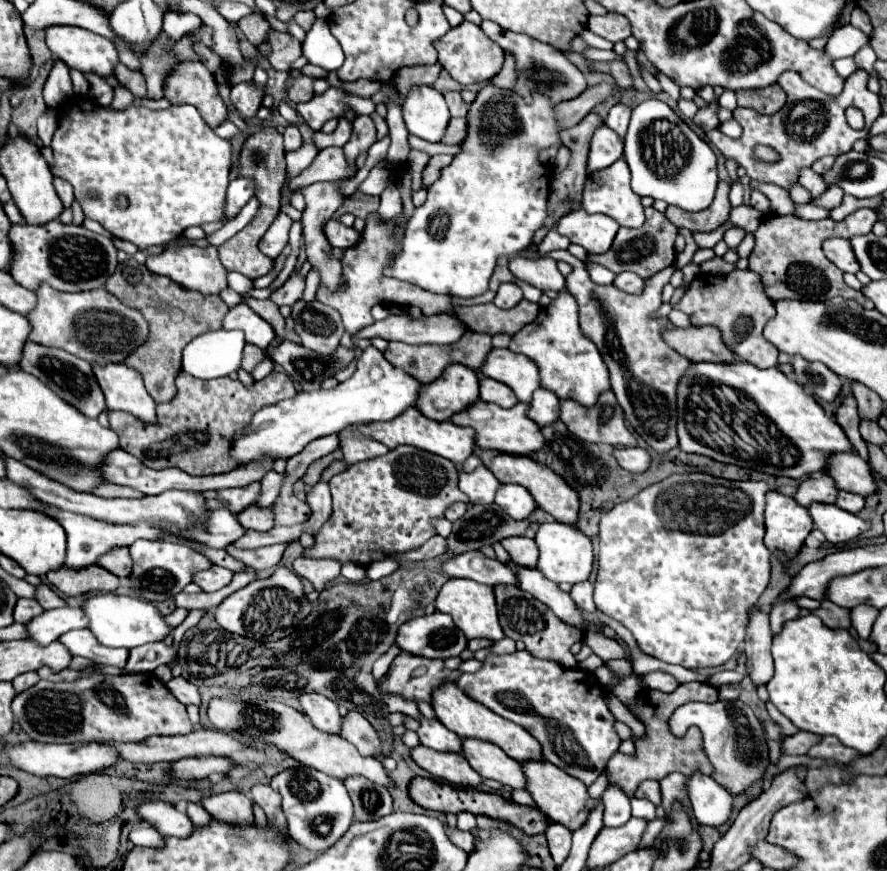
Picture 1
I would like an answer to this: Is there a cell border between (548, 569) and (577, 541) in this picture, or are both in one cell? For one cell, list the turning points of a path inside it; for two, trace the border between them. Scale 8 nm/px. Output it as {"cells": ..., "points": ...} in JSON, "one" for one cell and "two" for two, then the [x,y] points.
{"cells":"one","points":[[562,556]]}

